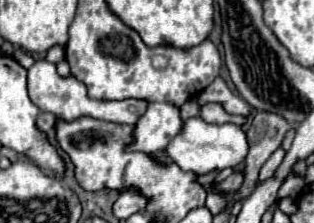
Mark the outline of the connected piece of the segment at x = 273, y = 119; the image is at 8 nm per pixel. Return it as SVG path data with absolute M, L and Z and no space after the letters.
M257 111L251 127L247 129L247 143L249 143L249 153L245 159L245 183L241 189L235 193L237 199L245 199L251 195L251 189L257 183L257 173L259 167L269 159L269 155L281 147L283 137L293 125L279 113L269 113L269 111Z

